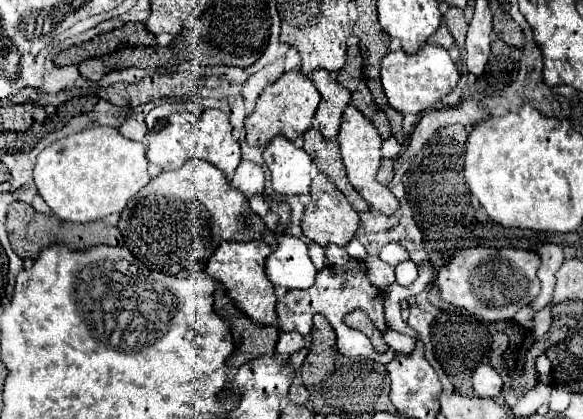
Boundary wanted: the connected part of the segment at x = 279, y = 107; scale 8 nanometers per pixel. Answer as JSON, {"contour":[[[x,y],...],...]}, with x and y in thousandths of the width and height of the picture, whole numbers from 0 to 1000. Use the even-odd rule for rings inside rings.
{"contour":[[[496,172],[496,177],[482,181],[479,191],[468,196],[465,205],[458,205],[448,224],[448,282],[420,286],[427,344],[441,344],[451,353],[475,320],[489,325],[496,334],[506,334],[523,310],[533,305],[533,286],[537,286],[537,272],[551,243],[551,224],[544,220],[544,210],[537,205],[537,196],[527,181],[509,181],[509,177]],[[431,334],[441,334],[441,339],[431,339]]]}

